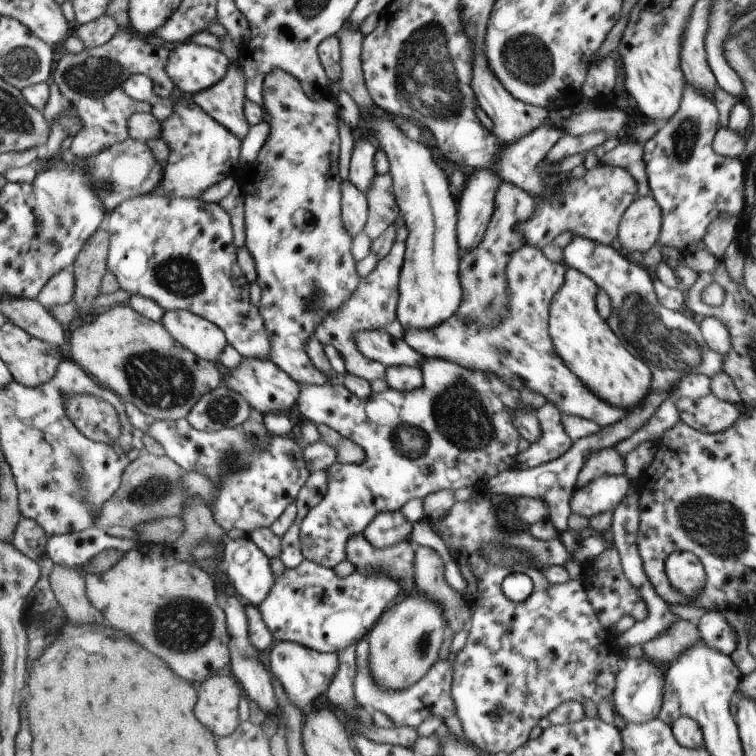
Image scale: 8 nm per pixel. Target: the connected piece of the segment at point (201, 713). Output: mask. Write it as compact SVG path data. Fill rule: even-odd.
M229 671L212 675L197 685L196 718L217 737L231 735L238 724L238 704L243 689Z

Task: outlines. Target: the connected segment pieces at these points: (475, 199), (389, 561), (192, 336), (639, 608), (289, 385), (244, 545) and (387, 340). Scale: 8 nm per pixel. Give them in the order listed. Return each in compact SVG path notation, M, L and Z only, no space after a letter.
M478 168L468 178L464 192L457 199L459 250L474 250L480 242L494 212L494 198L502 185L500 176L488 168Z
M354 534L346 542L346 560L354 566L354 572L370 574L372 570L384 570L388 576L400 580L402 595L416 592L414 582L414 555L415 546L408 542L400 542L387 546L385 549L376 549L364 534Z
M184 309L166 310L160 322L168 334L192 354L219 365L219 356L227 340L213 322Z
M615 546L603 550L589 562L582 562L581 568L580 581L596 611L600 624L606 631L613 631L624 615L632 616L636 621L643 621L653 613L644 602L644 598L640 596L640 592L634 588L634 584L630 584L630 580L624 576L619 552Z
M244 358L236 368L223 370L225 384L236 394L240 394L250 406L250 410L256 410L260 414L283 413L298 402L299 384L288 376L281 368L278 368L270 359Z
M248 536L238 539L227 537L223 542L222 556L224 572L240 594L240 599L245 604L254 605L255 607L262 604L264 598L270 594L270 590L274 586L274 580L276 580L268 556Z
M358 330L354 334L354 344L363 356L376 360L385 367L418 366L425 356L418 354L404 339L396 339L380 330Z

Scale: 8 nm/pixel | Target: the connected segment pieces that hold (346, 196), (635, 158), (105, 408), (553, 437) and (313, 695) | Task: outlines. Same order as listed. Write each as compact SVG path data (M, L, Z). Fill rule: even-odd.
M348 179L341 183L341 212L342 224L355 237L363 231L368 218L366 195L354 186Z
M638 141L619 142L613 150L606 152L599 160L599 166L615 166L626 169L636 180L638 192L636 197L652 194L646 174L646 164L643 158L643 145Z
M74 394L67 398L68 418L94 442L112 444L120 434L118 412L114 418L114 407L109 401L92 394Z
M546 402L535 413L542 434L536 442L529 443L526 450L519 451L515 458L518 469L531 469L558 459L573 445L573 440L566 434L560 422L560 410L552 402Z
M277 642L270 650L270 670L274 674L274 679L286 690L288 700L296 708L300 708L304 716L308 716L317 706L314 702L326 692L338 670L338 655L312 650L295 642Z

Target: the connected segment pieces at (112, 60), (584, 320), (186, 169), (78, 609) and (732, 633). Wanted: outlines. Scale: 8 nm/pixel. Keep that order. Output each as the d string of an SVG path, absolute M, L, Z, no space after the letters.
M119 29L106 44L84 48L80 54L64 54L56 66L54 82L62 94L73 104L80 114L80 132L73 136L69 156L84 158L98 156L102 150L112 144L119 144L129 138L127 122L136 112L150 113L152 106L148 101L134 100L126 94L122 83L130 76L143 74L154 84L154 93L160 98L168 98L175 87L168 72L166 63L170 51L159 42L146 42L140 36Z
M566 268L564 284L553 295L549 306L548 328L550 338L563 365L584 384L586 390L596 394L610 406L632 410L644 399L652 386L650 367L640 358L632 356L606 320L598 314L596 298L599 286L576 268Z
M181 98L173 104L173 109L170 118L160 122L160 139L167 144L169 155L163 162L164 176L151 194L166 198L200 199L211 186L225 178L235 177L234 172L242 165L239 159L241 140L206 114L192 99Z
M54 564L50 581L59 606L64 608L67 622L84 624L104 620L102 614L90 604L86 596L85 578L81 570Z
M707 612L701 617L697 626L702 641L708 648L714 648L726 656L730 656L736 650L738 634L720 612Z

